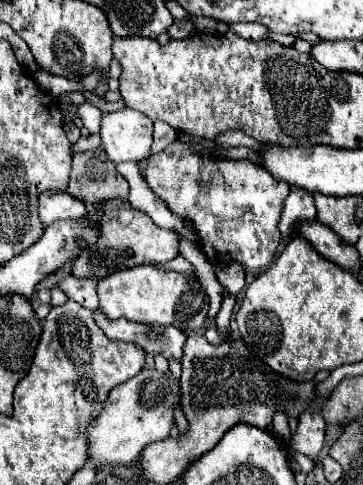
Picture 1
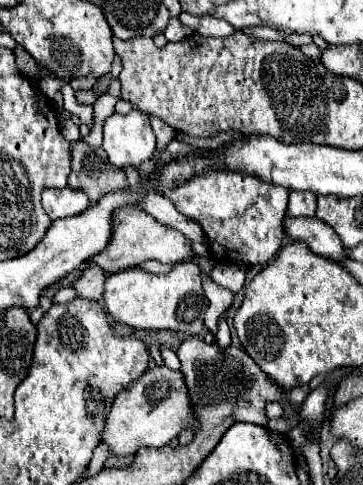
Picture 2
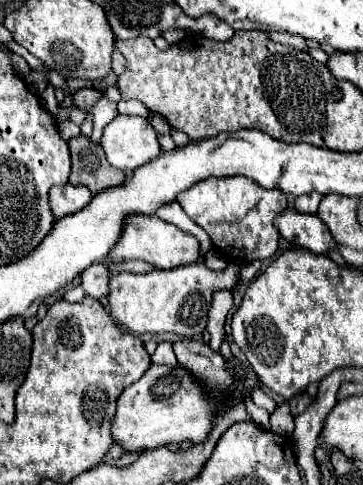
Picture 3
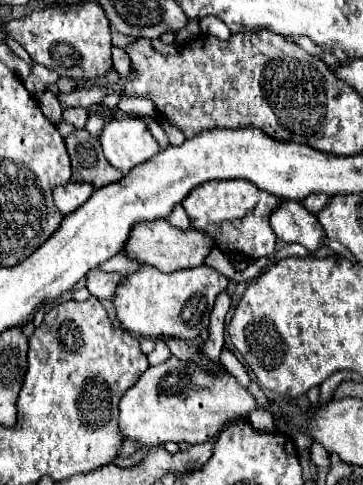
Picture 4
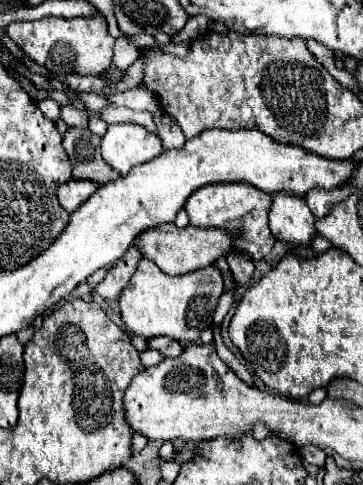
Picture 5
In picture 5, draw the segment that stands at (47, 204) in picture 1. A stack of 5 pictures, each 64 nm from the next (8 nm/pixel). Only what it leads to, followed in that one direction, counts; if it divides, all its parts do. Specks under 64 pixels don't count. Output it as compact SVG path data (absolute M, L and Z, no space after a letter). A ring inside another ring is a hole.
M72 178L72 180L64 182L64 184L58 188L58 200L60 200L62 208L72 214L74 210L80 208L80 204L82 204L84 200L88 200L88 198L96 192L96 188L98 188L98 186L92 184L92 182L88 182L88 180L74 180L74 178Z

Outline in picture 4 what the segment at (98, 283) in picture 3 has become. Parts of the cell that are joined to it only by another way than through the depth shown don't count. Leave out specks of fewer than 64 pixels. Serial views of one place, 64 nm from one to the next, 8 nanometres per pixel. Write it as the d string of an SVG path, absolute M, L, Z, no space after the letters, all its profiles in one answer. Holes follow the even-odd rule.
M98 268L94 272L88 274L88 282L86 282L86 288L90 290L92 296L96 298L114 298L114 292L118 288L118 284L122 282L122 274L118 272L112 272L112 274L106 274L106 272L100 272Z

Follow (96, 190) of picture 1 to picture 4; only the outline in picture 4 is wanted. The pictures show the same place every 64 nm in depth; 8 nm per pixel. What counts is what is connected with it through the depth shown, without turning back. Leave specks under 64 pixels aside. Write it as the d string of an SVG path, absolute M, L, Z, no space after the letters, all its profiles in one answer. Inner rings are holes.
M74 130L64 138L68 156L72 160L72 180L88 182L94 188L102 188L120 180L124 174L108 164L102 154L100 140L86 130Z

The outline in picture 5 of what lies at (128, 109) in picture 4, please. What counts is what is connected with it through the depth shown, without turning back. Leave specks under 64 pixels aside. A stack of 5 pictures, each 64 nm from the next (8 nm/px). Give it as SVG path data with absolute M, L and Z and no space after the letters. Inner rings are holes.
M142 86L130 88L126 92L110 94L108 100L110 100L110 106L126 106L126 108L144 110L144 112L150 112L150 114L158 114L162 110L158 98L150 90L146 90Z

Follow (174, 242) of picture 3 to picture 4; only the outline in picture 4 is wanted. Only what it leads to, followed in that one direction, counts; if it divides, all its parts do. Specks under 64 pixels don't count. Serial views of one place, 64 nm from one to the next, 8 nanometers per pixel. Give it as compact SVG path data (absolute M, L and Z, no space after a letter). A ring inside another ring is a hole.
M156 220L156 224L136 224L132 236L128 238L126 254L136 258L140 264L152 264L160 272L170 274L176 270L202 266L214 246L216 246L216 240L204 230L198 230L198 228L180 230L172 226L168 220Z

